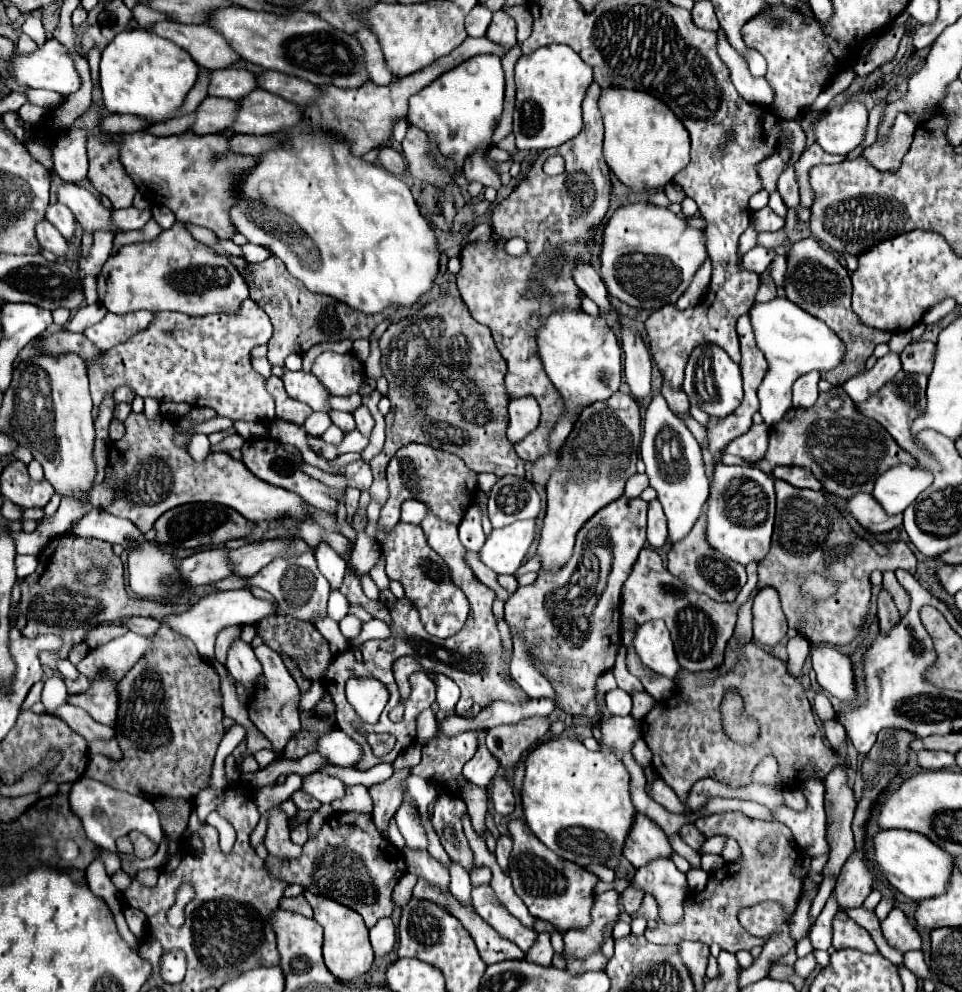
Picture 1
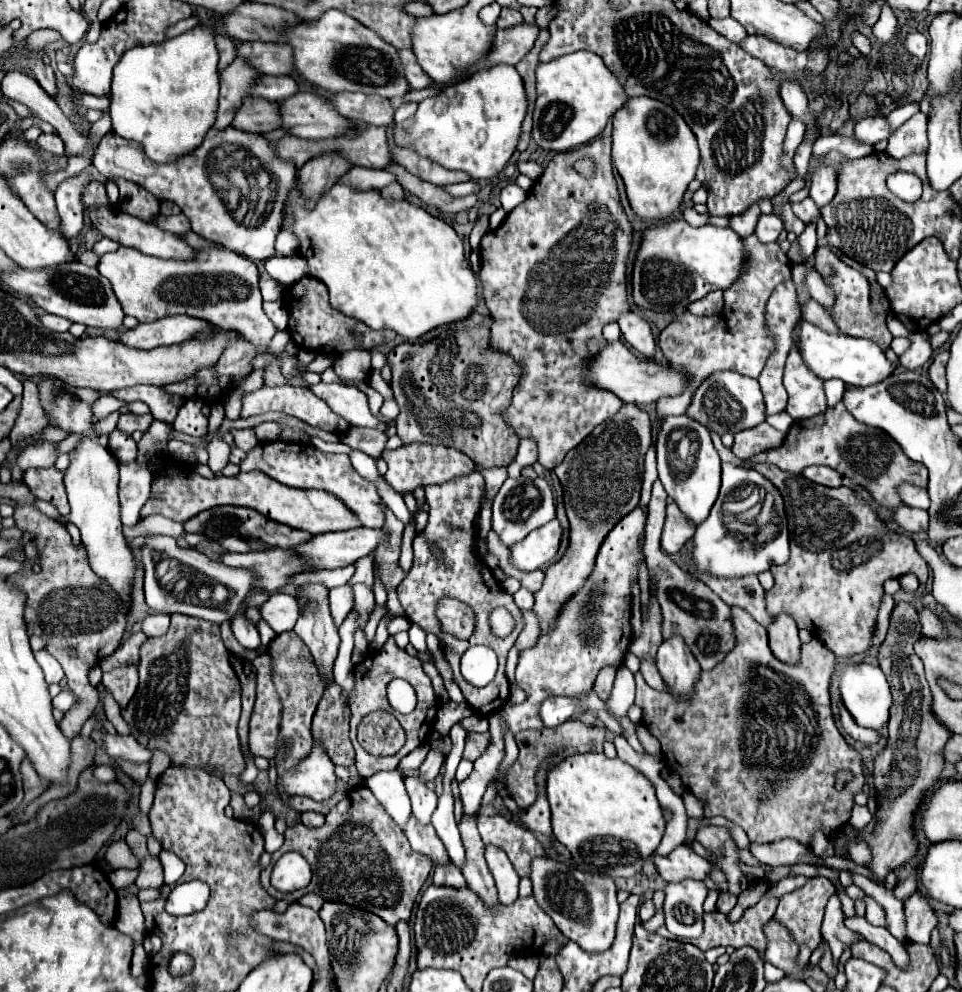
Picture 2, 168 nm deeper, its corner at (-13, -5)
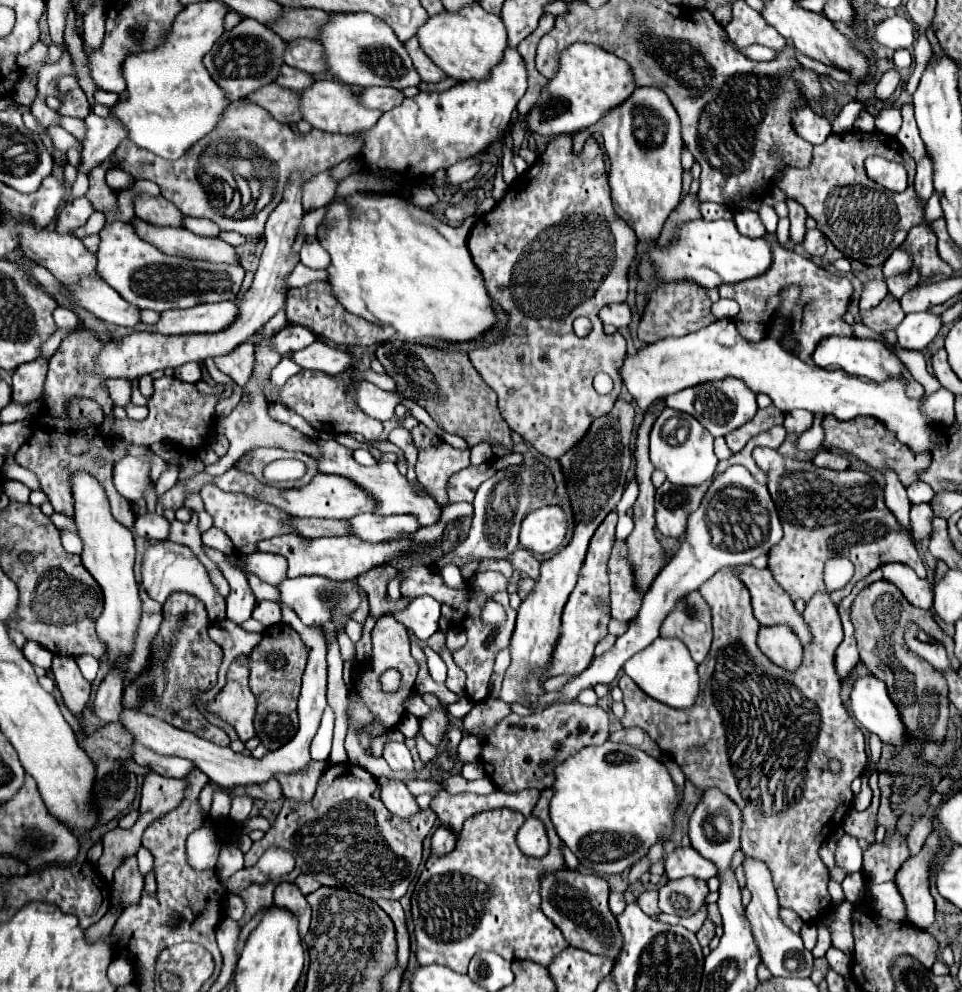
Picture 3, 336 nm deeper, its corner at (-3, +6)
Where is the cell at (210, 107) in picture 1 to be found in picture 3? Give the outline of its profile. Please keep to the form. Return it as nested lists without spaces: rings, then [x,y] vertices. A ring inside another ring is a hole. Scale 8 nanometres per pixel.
[[[270,83],[270,85],[264,85],[258,91],[250,93],[246,99],[264,107],[280,123],[298,123],[300,121],[296,91]]]

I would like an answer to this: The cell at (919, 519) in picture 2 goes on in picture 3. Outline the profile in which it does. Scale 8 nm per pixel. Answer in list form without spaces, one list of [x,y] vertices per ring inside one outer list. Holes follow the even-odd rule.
[[[928,503],[912,505],[912,511],[910,513],[912,513],[912,529],[916,533],[914,537],[920,543],[924,537],[930,537],[930,531],[932,531],[930,523],[932,523],[934,513],[932,513],[932,507]]]

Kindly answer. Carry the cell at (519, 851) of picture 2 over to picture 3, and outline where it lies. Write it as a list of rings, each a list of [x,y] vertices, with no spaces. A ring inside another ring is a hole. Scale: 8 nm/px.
[[[544,789],[540,795],[540,821],[546,827],[550,851],[544,857],[528,857],[524,855],[516,845],[516,833],[526,821],[522,813],[500,807],[482,811],[470,819],[466,819],[464,829],[460,833],[460,841],[454,847],[452,853],[444,857],[430,857],[426,861],[426,867],[414,887],[412,893],[412,921],[414,921],[414,935],[416,935],[416,959],[420,965],[448,965],[456,973],[466,973],[470,959],[478,951],[494,951],[498,955],[506,955],[506,959],[530,959],[534,963],[540,963],[544,967],[550,965],[550,961],[566,949],[566,941],[562,937],[562,931],[542,913],[540,909],[540,875],[544,871],[556,871],[566,867],[554,825],[548,817],[548,801],[552,797],[552,789]]]

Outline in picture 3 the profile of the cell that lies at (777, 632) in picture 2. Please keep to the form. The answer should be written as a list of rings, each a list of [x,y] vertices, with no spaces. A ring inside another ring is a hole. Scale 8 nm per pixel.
[[[788,625],[760,627],[758,647],[770,661],[788,671],[794,671],[802,661],[802,643]]]

